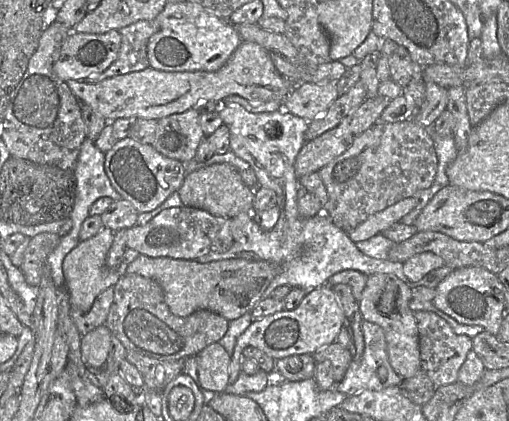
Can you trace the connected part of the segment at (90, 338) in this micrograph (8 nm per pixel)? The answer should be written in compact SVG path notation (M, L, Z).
M106 324L83 335L81 352L84 363L89 369L101 369L106 363L111 347L112 333Z

